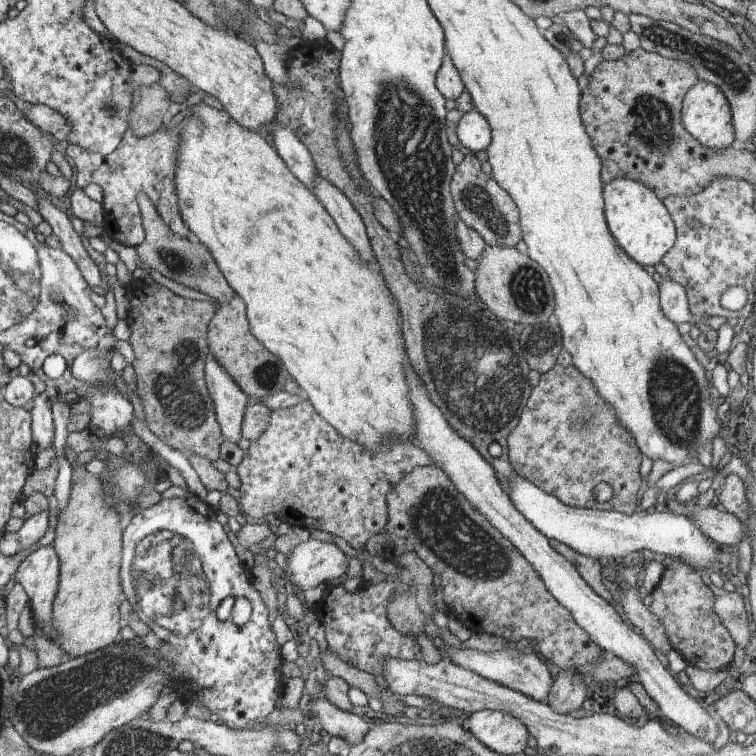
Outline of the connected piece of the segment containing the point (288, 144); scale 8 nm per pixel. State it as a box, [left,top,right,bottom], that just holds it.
[274,121,316,191]

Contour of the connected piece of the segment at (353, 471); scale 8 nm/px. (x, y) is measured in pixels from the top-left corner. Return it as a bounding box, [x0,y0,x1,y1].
[237,398,432,551]

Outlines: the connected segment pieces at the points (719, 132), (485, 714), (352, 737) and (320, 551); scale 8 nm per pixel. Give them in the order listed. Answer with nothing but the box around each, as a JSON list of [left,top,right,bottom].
[[682,81,734,150],[468,709,529,755],[309,699,369,747],[284,538,349,589]]

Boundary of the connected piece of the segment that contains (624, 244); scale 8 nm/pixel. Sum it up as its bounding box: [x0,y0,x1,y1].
[605,177,676,266]

